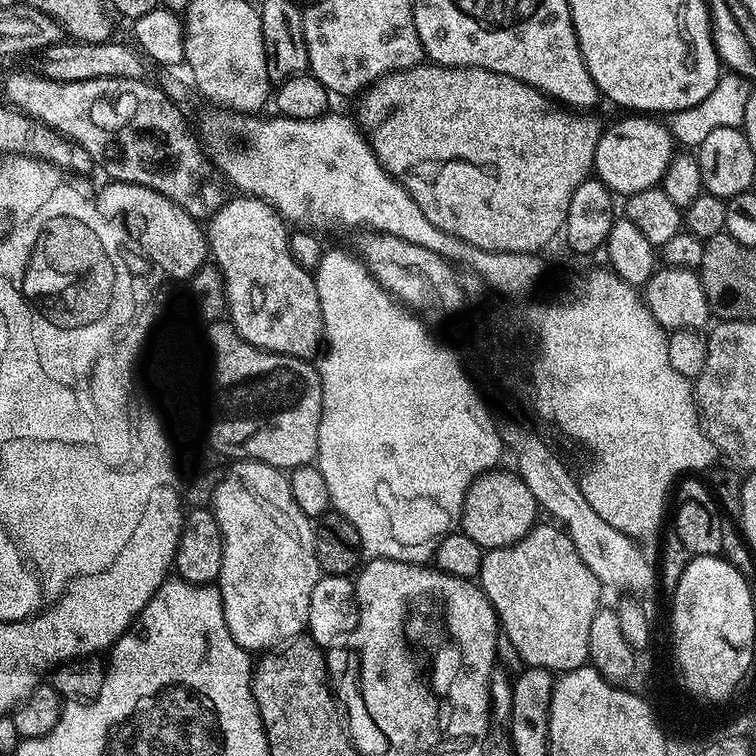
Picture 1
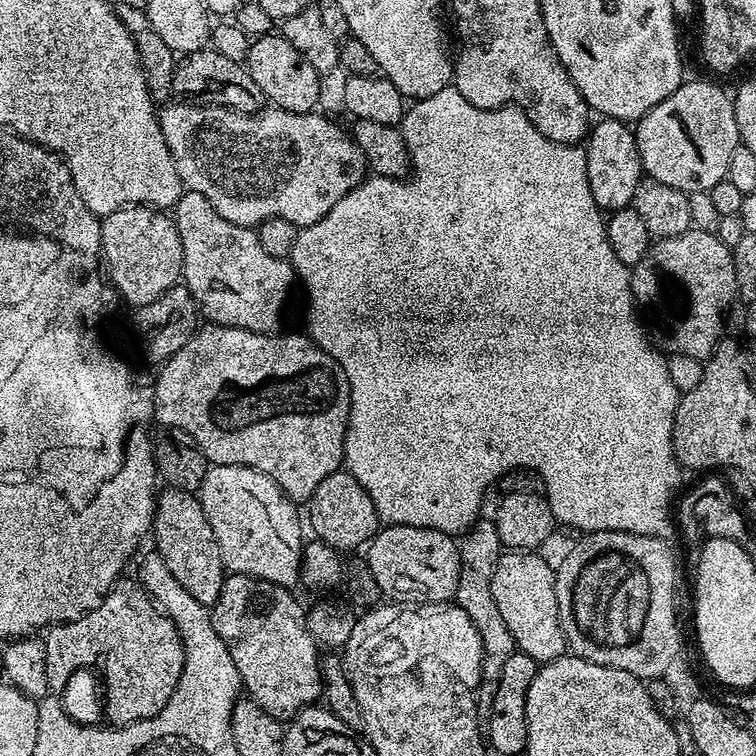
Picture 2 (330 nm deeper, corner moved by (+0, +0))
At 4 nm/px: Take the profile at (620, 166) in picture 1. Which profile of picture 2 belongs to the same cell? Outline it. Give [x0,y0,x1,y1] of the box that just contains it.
[634,80,740,193]

